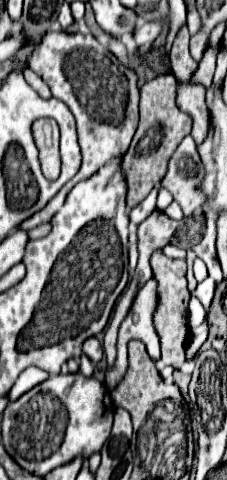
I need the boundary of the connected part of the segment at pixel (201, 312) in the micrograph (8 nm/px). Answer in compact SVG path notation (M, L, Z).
M192 296L190 304L188 304L188 328L196 328L206 320L206 310L202 306L202 302L198 298Z

